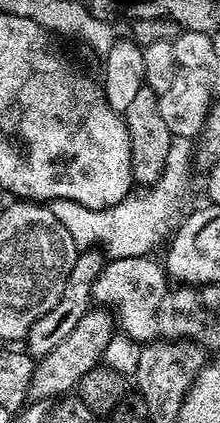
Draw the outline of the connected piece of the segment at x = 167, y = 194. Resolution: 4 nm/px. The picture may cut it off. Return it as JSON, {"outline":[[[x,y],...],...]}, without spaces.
{"outline":[[[173,136],[162,176],[149,189],[139,190],[137,192],[139,195],[131,193],[116,205],[104,209],[92,209],[76,201],[55,199],[49,204],[49,209],[56,217],[56,221],[60,221],[64,229],[68,229],[72,241],[80,249],[100,249],[107,260],[150,255],[154,251],[150,243],[158,247],[154,242],[154,235],[164,235],[167,230],[166,218],[169,217],[178,194],[187,186],[187,182],[182,180],[182,163],[187,163],[186,155],[193,159],[195,146],[194,139]]]}

